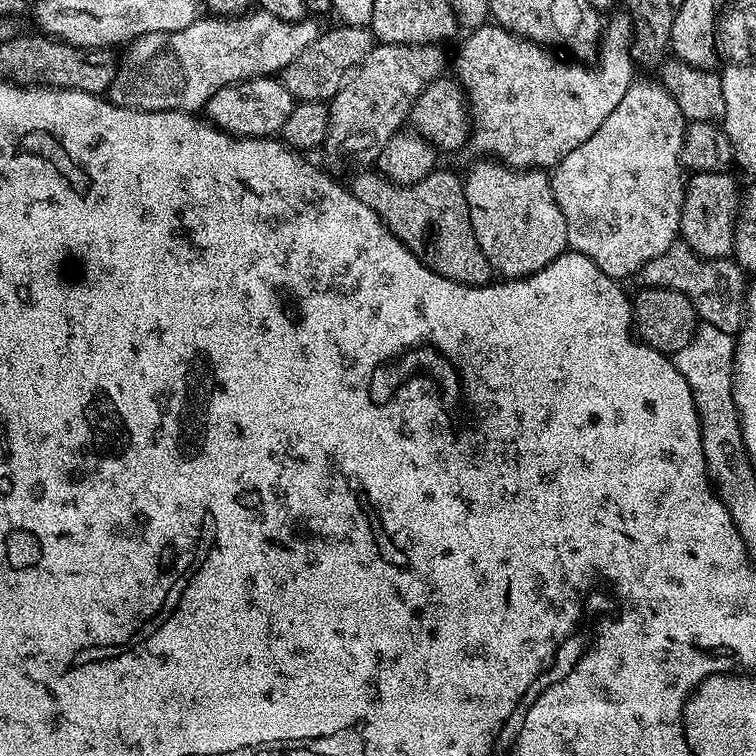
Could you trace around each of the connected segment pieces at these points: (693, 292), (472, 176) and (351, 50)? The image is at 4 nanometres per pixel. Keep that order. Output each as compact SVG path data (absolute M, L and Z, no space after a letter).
M677 242L644 267L642 279L649 288L669 288L686 294L696 308L697 317L726 334L735 337L744 327L744 298L748 295L749 281L735 259L704 260L688 244Z
M492 158L477 160L463 177L464 193L470 226L474 226L474 238L478 238L488 265L493 273L509 280L541 272L568 248L566 218L556 204L549 173L509 168Z
M344 24L334 28L330 32L325 31L313 44L306 46L302 54L290 66L286 66L282 73L282 79L286 90L297 101L323 100L331 101L338 94L345 80L360 67L360 64L374 46L374 37L368 28L359 28Z

